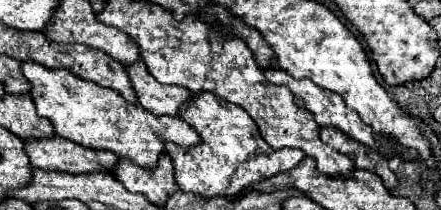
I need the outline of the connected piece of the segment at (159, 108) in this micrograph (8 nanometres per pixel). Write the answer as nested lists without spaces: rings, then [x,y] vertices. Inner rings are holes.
[[[141,60],[125,66],[125,70],[129,74],[139,104],[155,116],[179,116],[181,104],[191,98],[191,92],[187,88],[157,84],[157,80],[153,80],[153,76],[145,72],[145,64]]]

